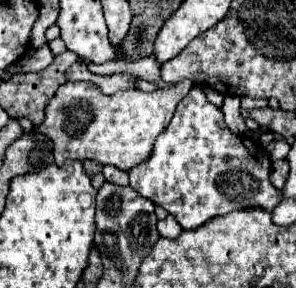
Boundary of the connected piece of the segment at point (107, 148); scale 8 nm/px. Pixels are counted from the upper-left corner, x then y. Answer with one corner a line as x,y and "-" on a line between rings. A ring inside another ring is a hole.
183,80
175,86
149,94
143,90
127,90
107,96
89,82
67,82
49,100
45,120
35,126
33,132
53,140
53,156
57,166
65,160
95,160
103,166
111,164
119,170
131,170
149,158
149,150
153,150
157,134
171,122
175,106
187,96
191,86
193,82

